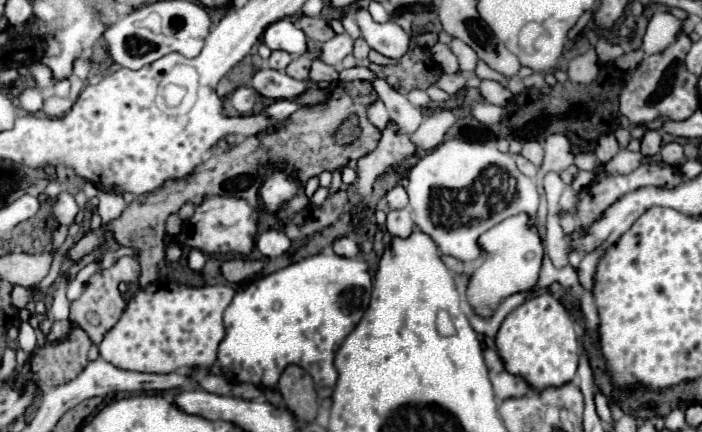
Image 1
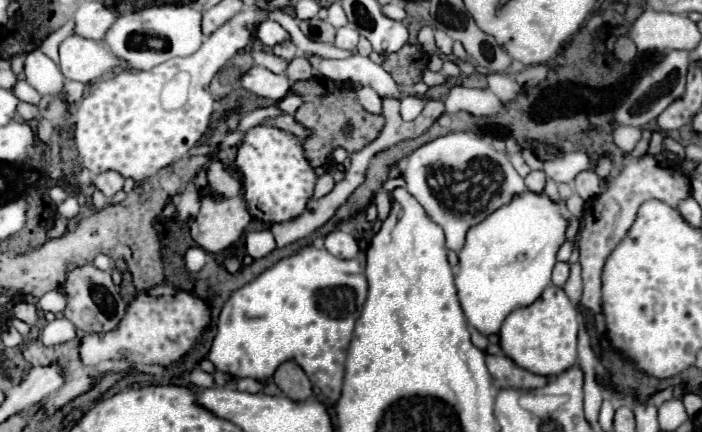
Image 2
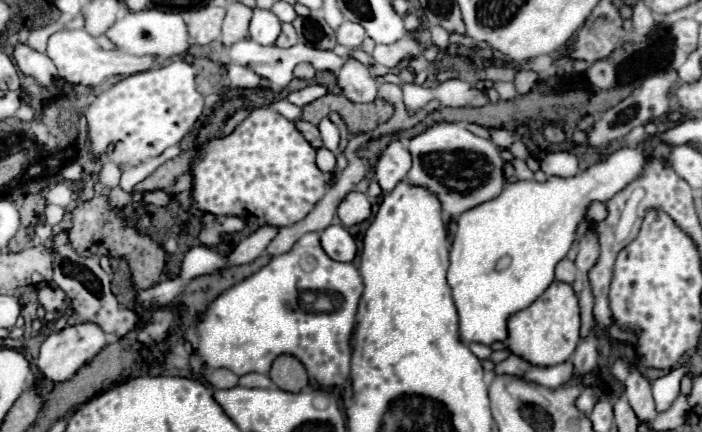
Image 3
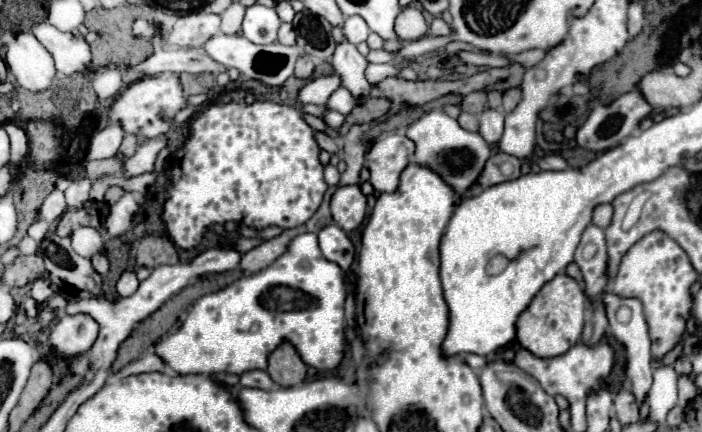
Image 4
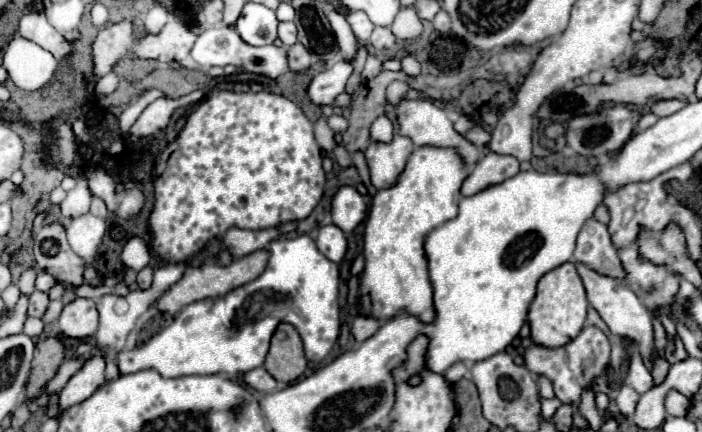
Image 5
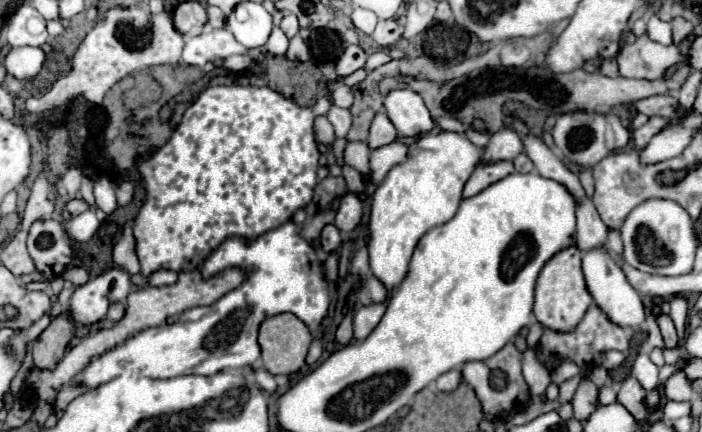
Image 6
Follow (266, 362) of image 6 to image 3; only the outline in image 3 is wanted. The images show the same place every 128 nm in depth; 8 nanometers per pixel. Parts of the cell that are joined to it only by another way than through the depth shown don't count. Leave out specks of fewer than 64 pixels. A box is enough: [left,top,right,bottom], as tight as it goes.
[270,354,308,392]

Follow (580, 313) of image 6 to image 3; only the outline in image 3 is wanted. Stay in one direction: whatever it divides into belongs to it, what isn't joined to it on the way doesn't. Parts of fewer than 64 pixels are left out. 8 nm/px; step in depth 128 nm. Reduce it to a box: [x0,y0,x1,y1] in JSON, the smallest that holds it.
[506,282,580,366]

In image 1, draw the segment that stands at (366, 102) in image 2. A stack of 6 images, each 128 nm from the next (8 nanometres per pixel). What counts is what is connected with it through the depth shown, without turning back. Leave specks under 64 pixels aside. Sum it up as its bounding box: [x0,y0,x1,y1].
[368,100,390,132]

